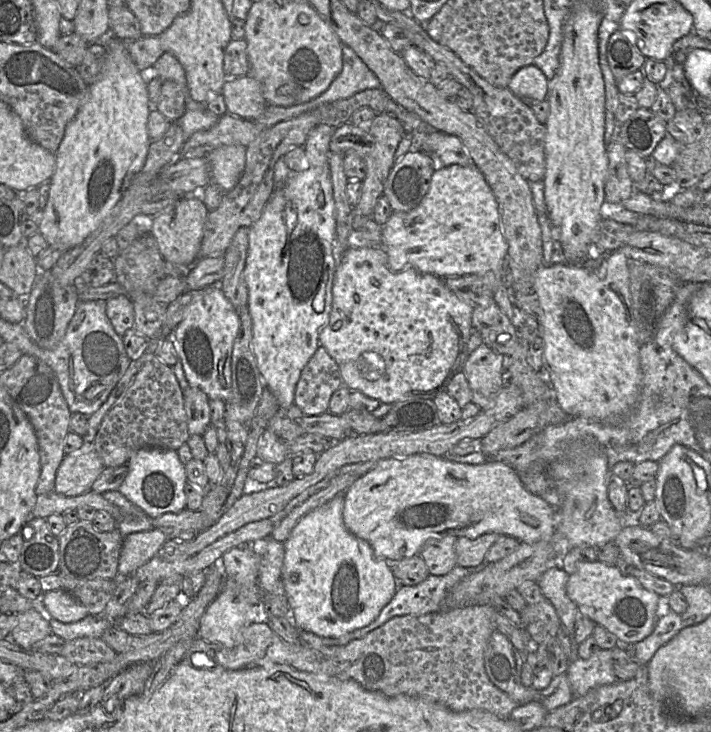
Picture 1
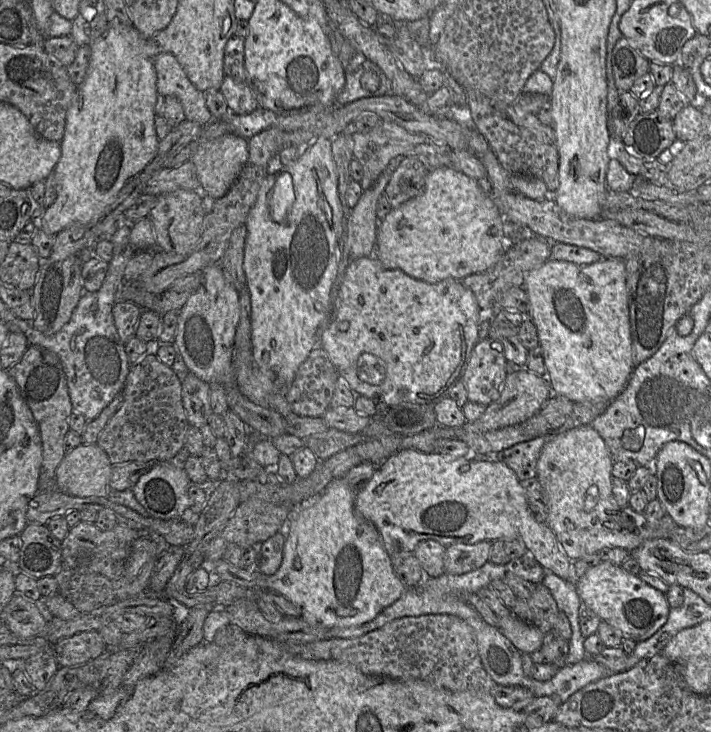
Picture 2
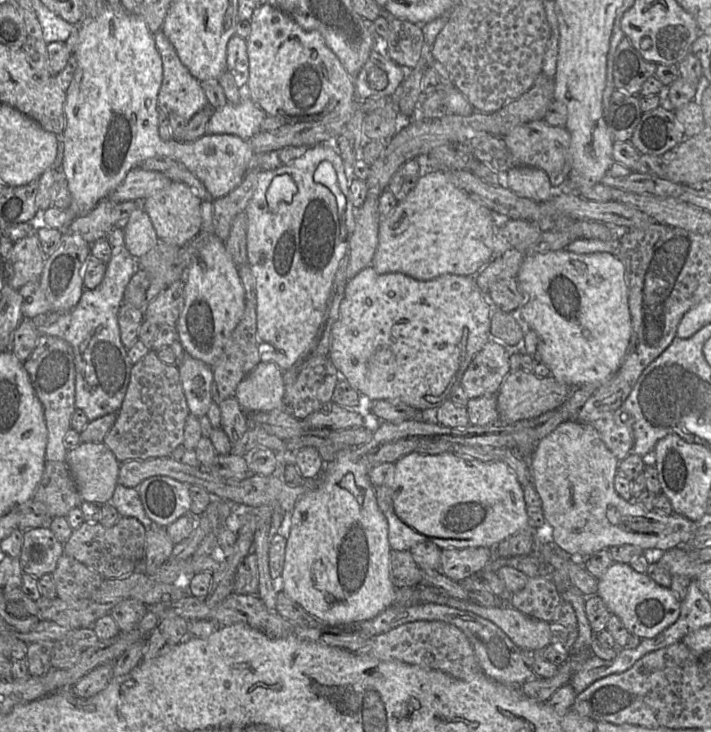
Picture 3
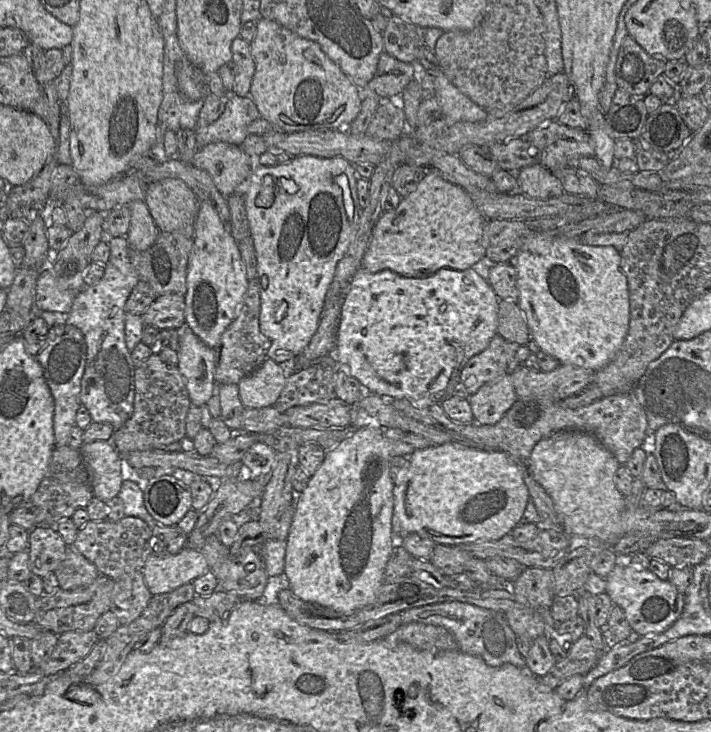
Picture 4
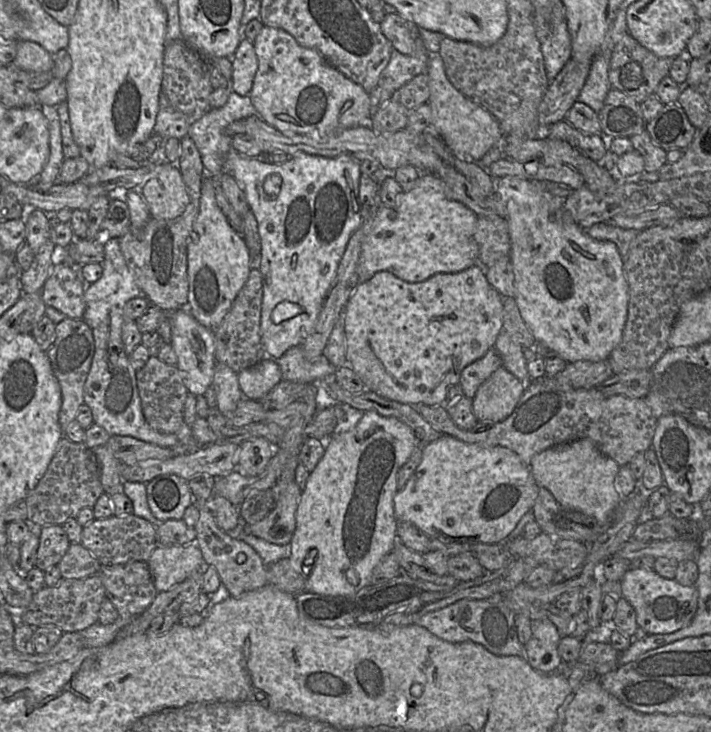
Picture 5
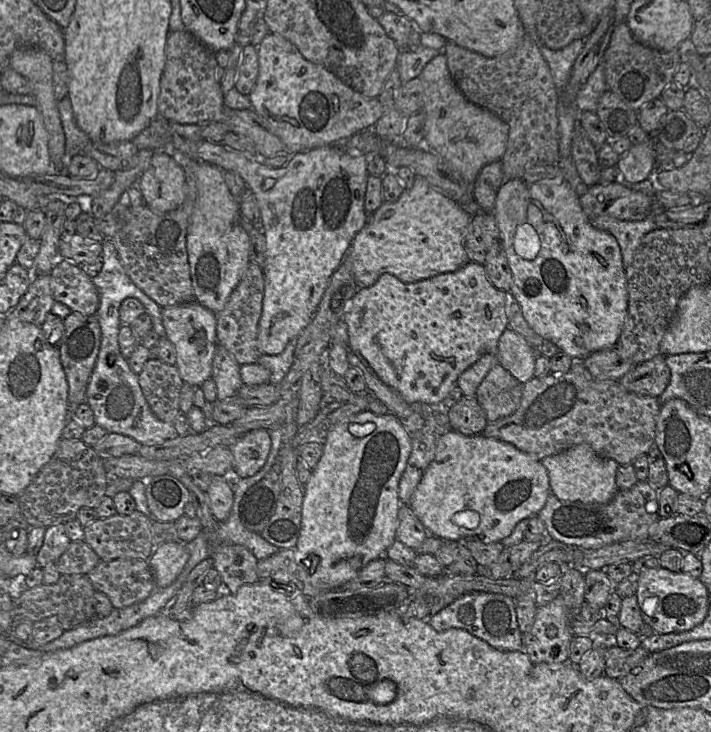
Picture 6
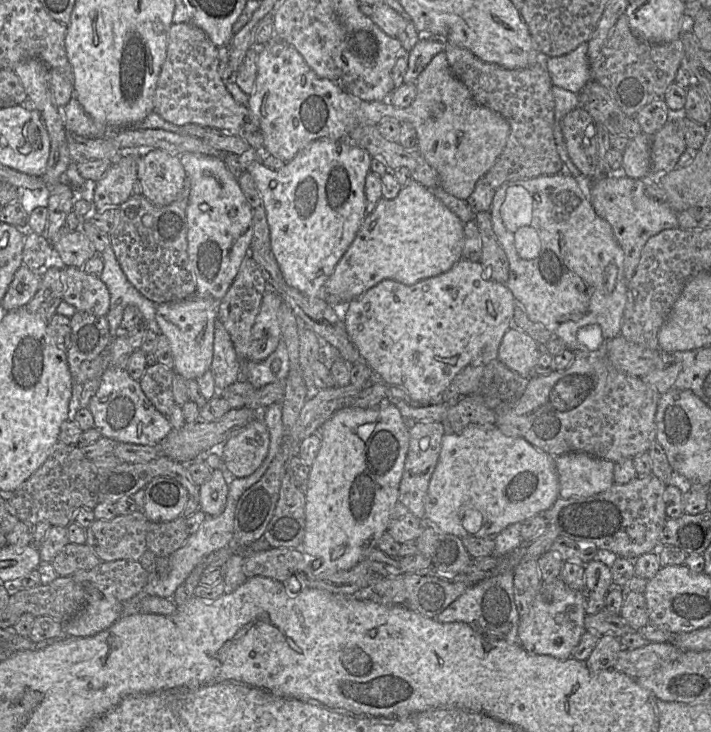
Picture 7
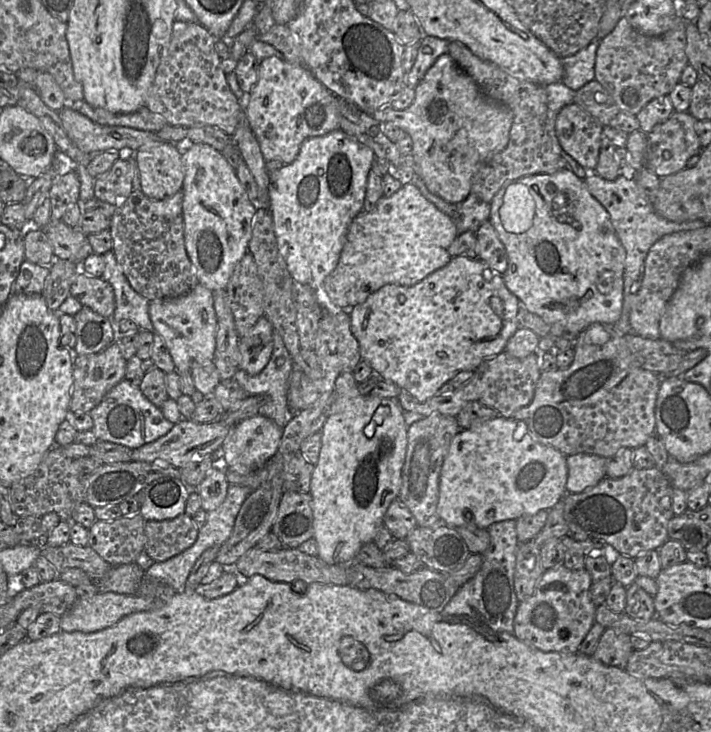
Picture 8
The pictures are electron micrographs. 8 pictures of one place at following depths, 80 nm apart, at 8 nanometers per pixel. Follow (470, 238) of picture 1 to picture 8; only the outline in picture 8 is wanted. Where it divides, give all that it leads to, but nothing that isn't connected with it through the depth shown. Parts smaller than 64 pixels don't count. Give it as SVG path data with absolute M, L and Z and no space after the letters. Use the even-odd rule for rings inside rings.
M405 184L391 197L380 198L374 210L354 218L339 262L324 280L324 301L334 308L353 308L387 284L413 286L450 262L449 247L457 236L455 221L428 201L414 184Z

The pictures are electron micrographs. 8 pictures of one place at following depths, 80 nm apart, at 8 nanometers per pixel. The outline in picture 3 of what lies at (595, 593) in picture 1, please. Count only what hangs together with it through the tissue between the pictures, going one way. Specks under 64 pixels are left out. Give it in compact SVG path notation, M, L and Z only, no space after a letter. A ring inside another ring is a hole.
M613 562L608 567L606 572L603 574L603 576L601 576L598 579L598 587L597 587L596 595L598 595L603 600L604 604L606 605L607 609L609 610L609 612L611 614L614 614L614 615L616 615L616 616L618 616L620 618L620 620L622 621L622 623L624 624L624 626L628 630L628 632L630 634L633 634L633 635L639 637L640 639L649 639L649 638L655 637L660 632L662 632L664 629L666 629L667 627L672 625L678 619L678 617L680 615L681 601L679 601L675 597L675 595L674 595L673 591L671 590L671 588L663 587L663 586L657 584L646 573L639 573L639 572L635 571L633 568L630 567L629 563Z

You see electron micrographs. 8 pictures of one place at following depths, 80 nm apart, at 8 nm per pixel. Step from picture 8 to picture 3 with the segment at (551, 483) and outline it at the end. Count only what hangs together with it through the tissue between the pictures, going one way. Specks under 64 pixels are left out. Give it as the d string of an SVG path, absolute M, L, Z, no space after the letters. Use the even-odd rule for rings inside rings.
M417 451L410 452L394 463L394 473L388 482L376 487L377 504L388 522L388 540L392 550L409 550L419 542L432 541L441 549L464 547L493 547L498 542L517 532L529 532L534 539L537 538L536 529L528 523L524 493L515 472L503 461L482 461L469 455L462 455L453 451L440 454L422 454Z

